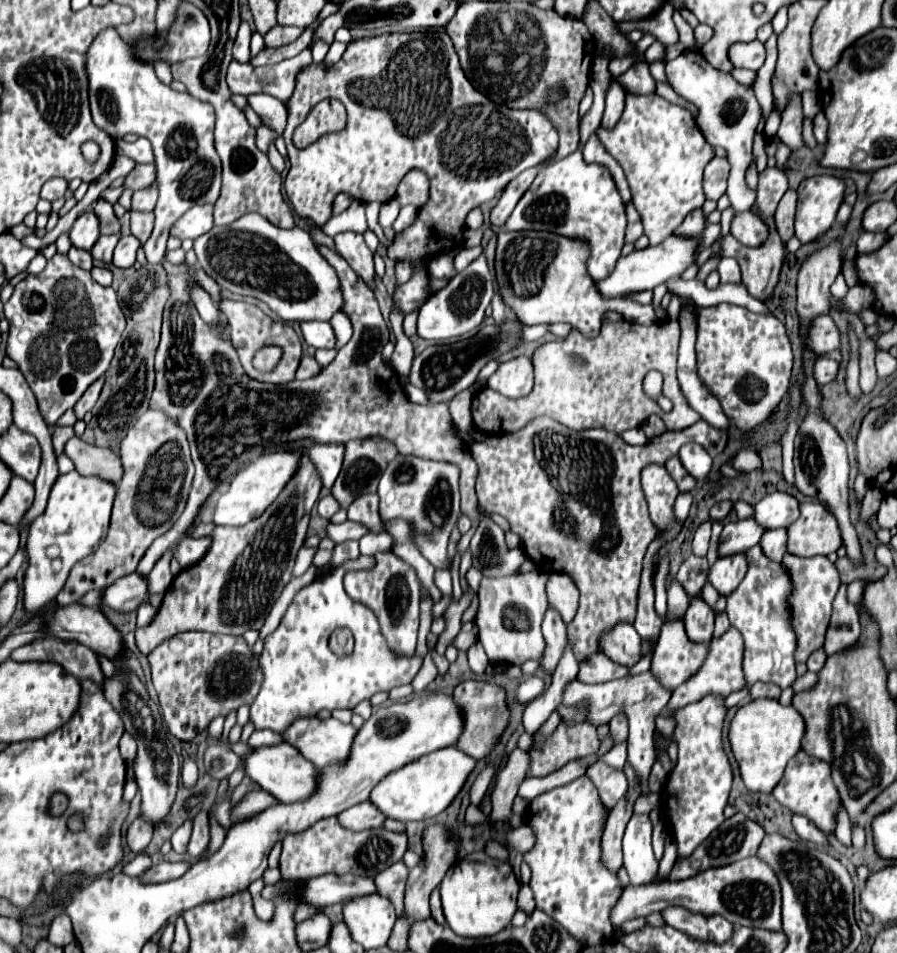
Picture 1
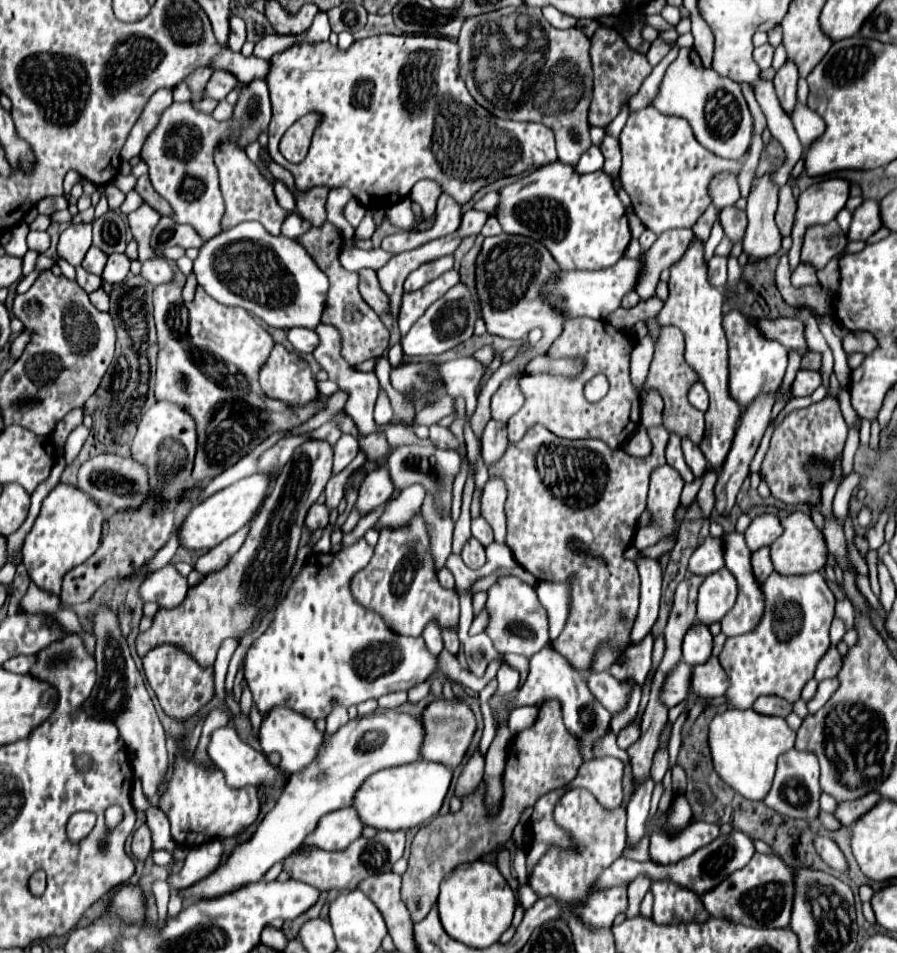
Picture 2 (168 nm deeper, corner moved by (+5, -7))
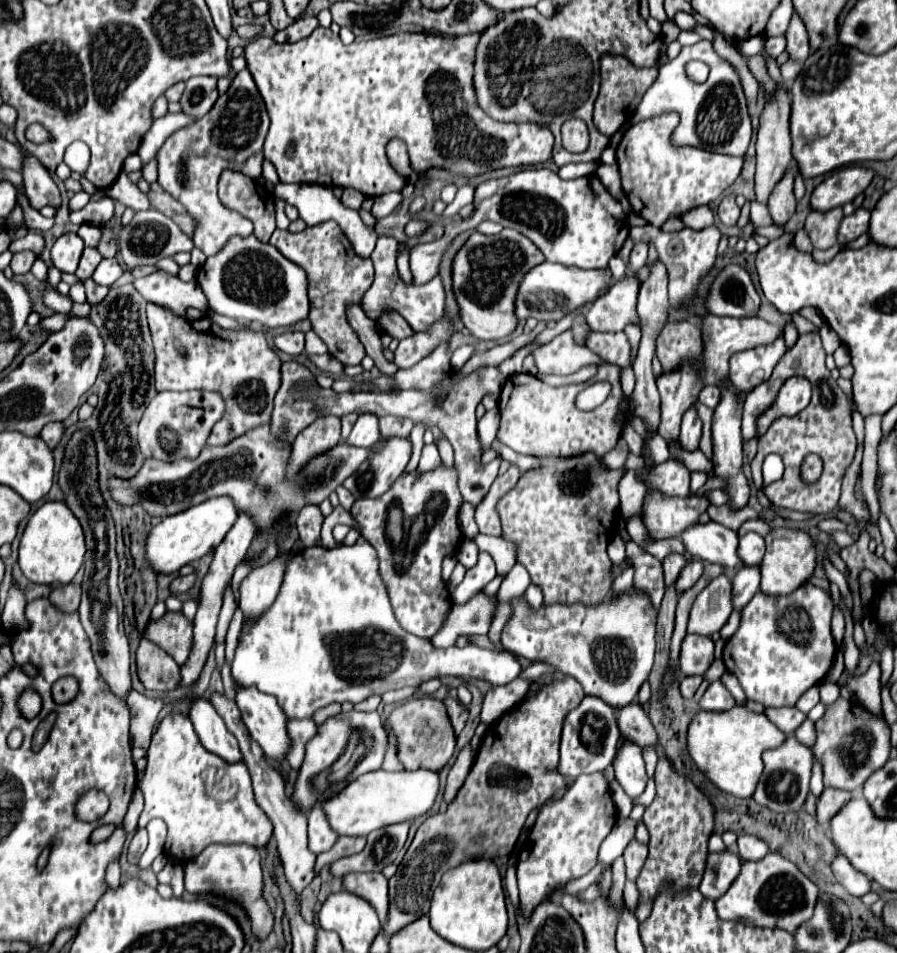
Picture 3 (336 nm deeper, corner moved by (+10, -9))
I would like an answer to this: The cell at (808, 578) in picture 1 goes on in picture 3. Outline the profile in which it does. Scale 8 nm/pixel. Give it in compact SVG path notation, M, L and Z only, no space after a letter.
M809 583L801 585L795 593L783 597L771 597L759 591L741 611L739 629L725 643L723 661L727 671L737 675L741 687L745 689L751 701L759 701L765 707L793 707L809 687L819 685L827 677L833 665L837 647L831 635L831 613L833 613L833 601L829 593Z

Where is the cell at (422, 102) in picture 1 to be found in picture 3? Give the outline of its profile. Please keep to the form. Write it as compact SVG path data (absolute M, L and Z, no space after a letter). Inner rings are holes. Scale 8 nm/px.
M317 27L309 37L295 41L295 43L275 43L273 39L267 37L257 37L245 45L245 59L247 59L247 69L251 71L257 89L267 105L269 117L271 117L271 129L265 139L265 159L269 159L277 173L281 183L317 183L317 185L327 185L327 187L353 187L361 191L367 197L377 197L383 193L391 191L401 191L403 189L403 177L393 171L393 167L387 161L385 155L385 145L391 137L399 137L407 143L409 157L411 157L411 167L417 173L427 171L429 167L443 167L453 173L461 173L467 177L475 177L479 173L499 169L499 167L521 167L521 165L539 165L551 159L551 149L553 149L553 133L535 123L501 123L491 119L477 103L475 87L473 87L473 57L477 43L481 39L483 31L461 35L461 37L447 37L447 35L427 35L427 33L395 33L395 35L381 36L373 41L353 41L351 45L343 45L339 35L331 33L331 29ZM293 149L291 155L287 151Z

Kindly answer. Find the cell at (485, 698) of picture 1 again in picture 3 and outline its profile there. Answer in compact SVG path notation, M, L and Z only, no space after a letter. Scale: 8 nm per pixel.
M421 697L421 699L409 699L407 703L395 707L391 715L383 723L387 735L393 733L397 737L397 755L399 761L405 765L405 769L429 769L429 771L441 771L443 765L451 759L455 751L455 733L451 727L451 721L447 717L443 701Z

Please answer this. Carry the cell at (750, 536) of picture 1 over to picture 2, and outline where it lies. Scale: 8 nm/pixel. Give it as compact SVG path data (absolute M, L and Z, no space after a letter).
M708 537L690 557L690 573L694 575L710 575L724 567L722 561L722 543L720 537Z

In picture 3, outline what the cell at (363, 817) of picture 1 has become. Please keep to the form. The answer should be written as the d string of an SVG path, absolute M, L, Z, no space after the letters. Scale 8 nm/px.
M313 807L313 811L309 811L309 849L315 853L329 851L337 837L339 835L329 827L321 807Z

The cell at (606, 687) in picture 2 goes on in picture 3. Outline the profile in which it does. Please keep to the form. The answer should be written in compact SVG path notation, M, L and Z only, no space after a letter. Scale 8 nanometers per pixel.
M631 703L629 707L623 707L623 711L617 717L617 723L619 723L621 733L625 737L633 739L643 749L647 749L647 747L657 749L657 743L659 743L657 733L653 729L653 723L651 723L647 711L641 705Z

